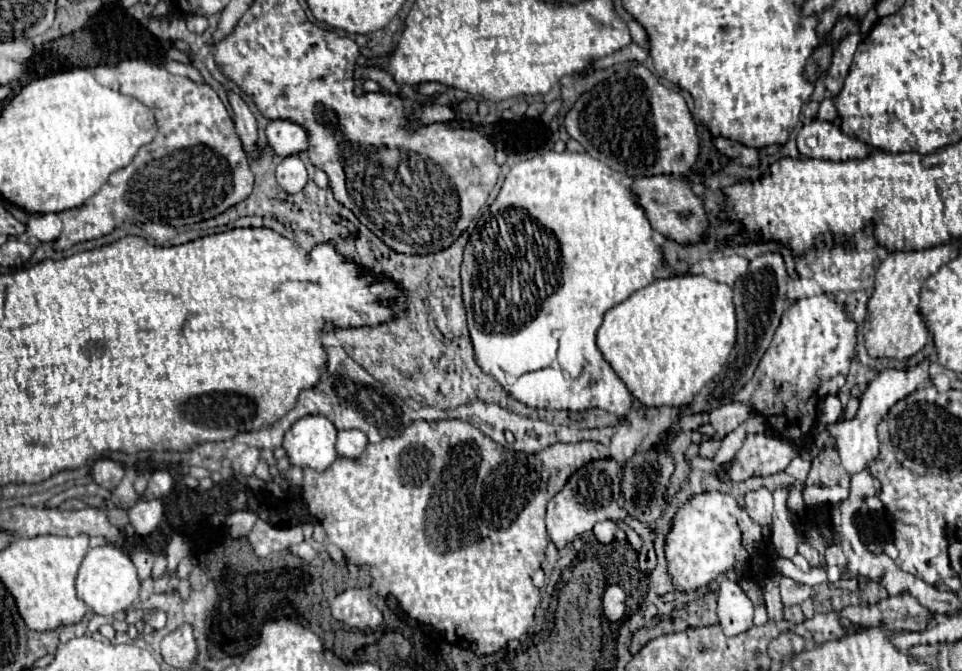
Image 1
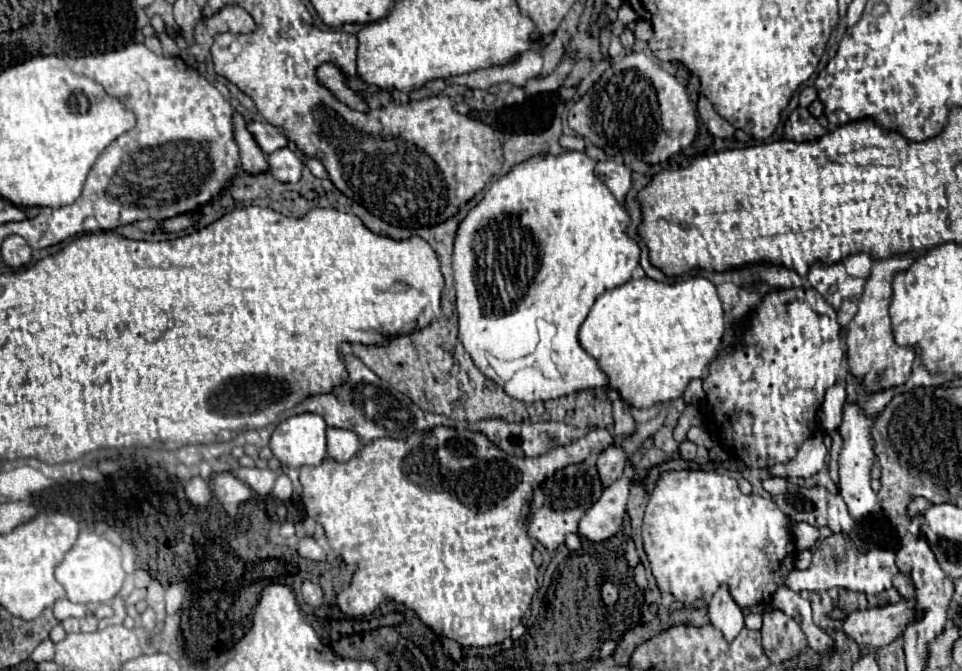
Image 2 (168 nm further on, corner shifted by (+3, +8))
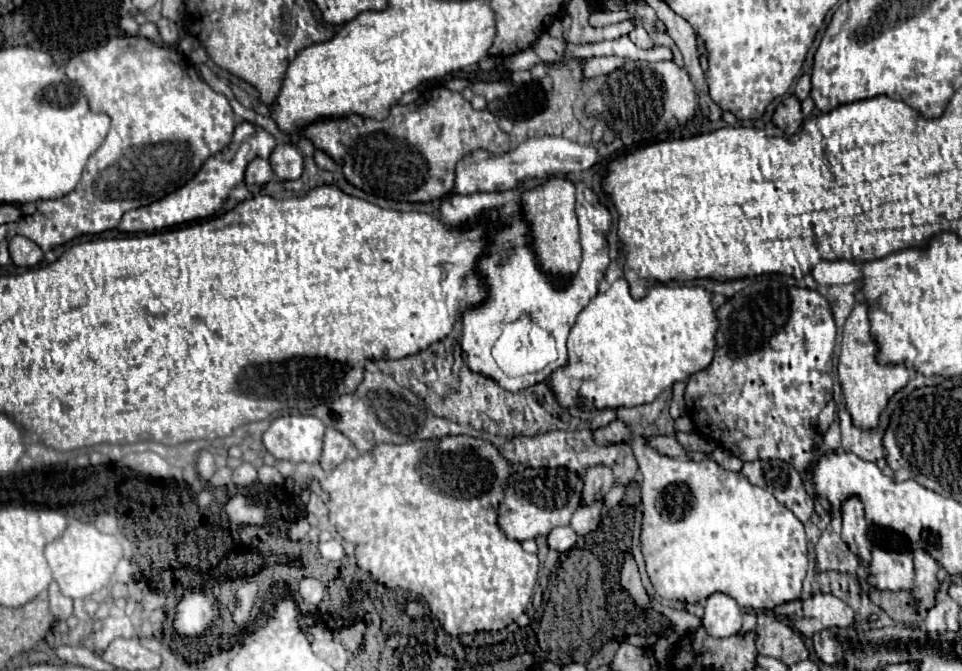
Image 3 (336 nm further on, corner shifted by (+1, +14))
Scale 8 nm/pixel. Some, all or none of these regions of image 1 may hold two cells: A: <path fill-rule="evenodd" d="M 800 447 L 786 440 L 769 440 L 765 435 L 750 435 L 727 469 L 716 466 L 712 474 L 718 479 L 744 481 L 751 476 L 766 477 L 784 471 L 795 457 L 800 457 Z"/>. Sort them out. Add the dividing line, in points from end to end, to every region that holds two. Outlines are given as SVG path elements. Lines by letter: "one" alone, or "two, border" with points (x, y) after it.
A: one

